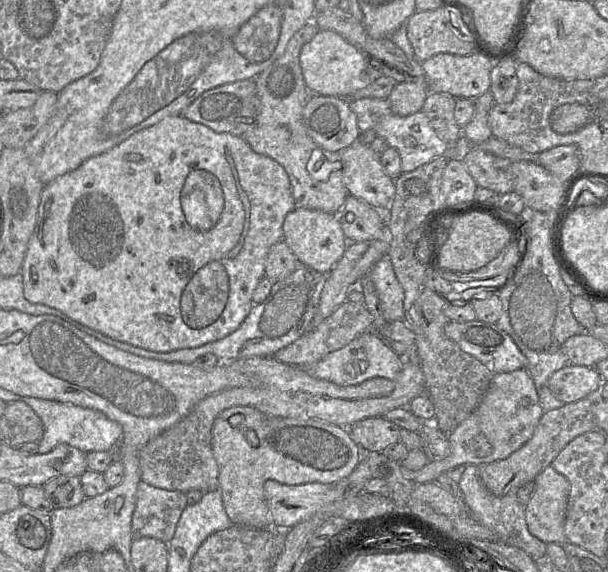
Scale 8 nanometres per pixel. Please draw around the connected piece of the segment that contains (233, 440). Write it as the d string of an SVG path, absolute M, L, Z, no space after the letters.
M234 406L222 411L214 420L212 425L212 449L216 462L219 466L218 488L221 491L222 501L225 511L231 520L232 524L246 526L258 529L273 529L273 516L264 492L264 483L266 480L274 480L286 485L302 485L306 483L323 483L331 484L339 482L347 478L356 468L362 458L362 449L356 444L347 428L330 424L320 419L299 419L299 418L279 418L271 417L265 413L249 406Z

